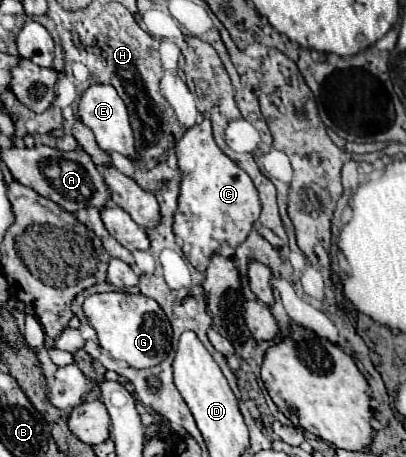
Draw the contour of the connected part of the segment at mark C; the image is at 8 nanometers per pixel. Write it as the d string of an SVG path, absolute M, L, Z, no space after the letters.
M202 120L184 132L176 144L176 154L184 178L180 186L178 212L174 218L174 234L186 260L196 270L204 272L212 254L226 246L236 248L248 238L252 224L260 214L258 190L254 188L250 176L218 148L208 120Z

